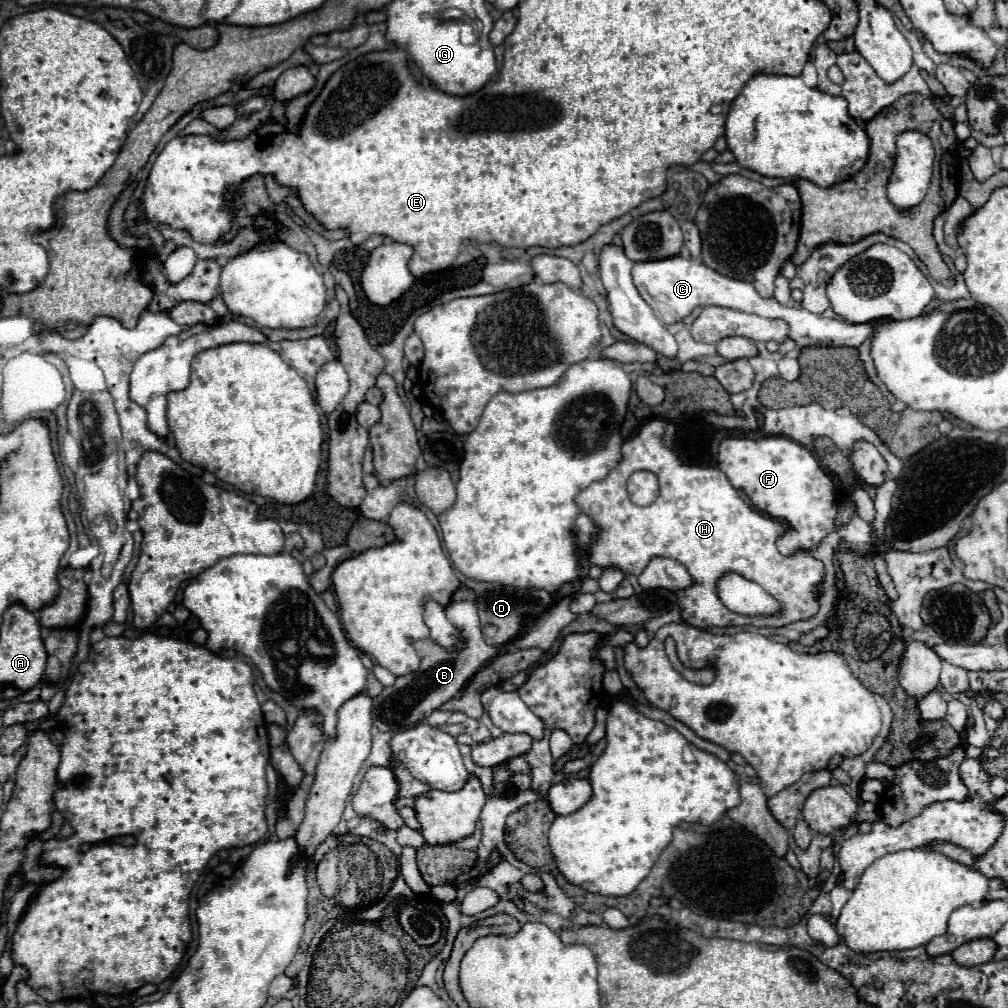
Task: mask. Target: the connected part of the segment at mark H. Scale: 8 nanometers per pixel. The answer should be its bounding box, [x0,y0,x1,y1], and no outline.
[576,420,826,628]

